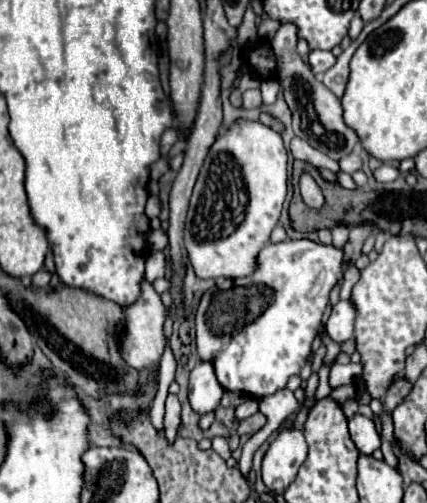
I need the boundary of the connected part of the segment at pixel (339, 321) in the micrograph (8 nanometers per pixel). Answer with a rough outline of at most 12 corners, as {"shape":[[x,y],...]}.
{"shape":[[337,302],[325,324],[337,344],[353,336],[355,308]]}

